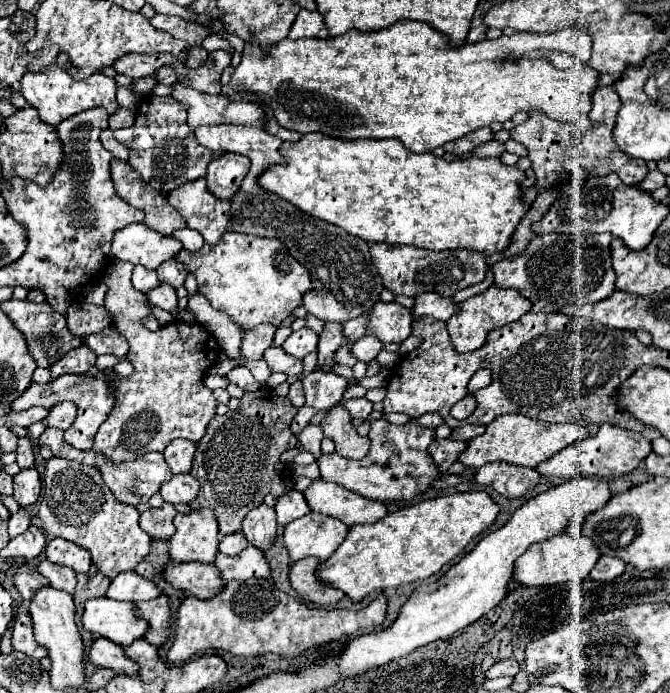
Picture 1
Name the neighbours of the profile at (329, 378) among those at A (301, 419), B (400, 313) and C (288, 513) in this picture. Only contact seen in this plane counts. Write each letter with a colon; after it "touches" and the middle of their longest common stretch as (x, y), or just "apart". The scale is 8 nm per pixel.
A: touches (311, 406)
B: apart
C: apart

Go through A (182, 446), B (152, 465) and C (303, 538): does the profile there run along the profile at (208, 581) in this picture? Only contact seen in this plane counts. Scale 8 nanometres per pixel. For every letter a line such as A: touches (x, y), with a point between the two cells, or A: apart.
A: apart
B: apart
C: apart

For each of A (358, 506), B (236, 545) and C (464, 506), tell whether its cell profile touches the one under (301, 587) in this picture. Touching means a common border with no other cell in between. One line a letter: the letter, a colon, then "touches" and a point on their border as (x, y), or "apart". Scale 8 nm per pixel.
A: apart
B: apart
C: touches (327, 583)

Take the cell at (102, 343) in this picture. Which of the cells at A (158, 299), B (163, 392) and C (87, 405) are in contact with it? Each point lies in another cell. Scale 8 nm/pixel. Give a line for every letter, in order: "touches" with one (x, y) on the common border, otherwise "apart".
A: apart
B: touches (124, 336)
C: apart

